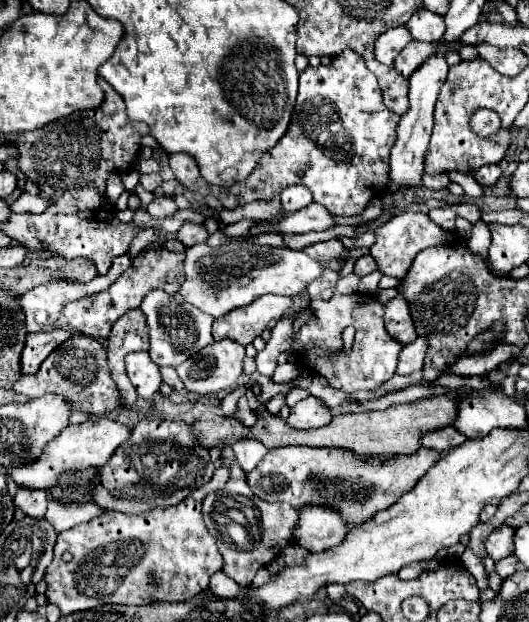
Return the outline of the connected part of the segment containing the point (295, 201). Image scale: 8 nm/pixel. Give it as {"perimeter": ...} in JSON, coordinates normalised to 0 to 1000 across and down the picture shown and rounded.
{"perimeter":[[[546,299],[543,305],[531,309],[531,341],[516,347],[509,357],[527,357],[531,350],[584,331],[592,325],[592,315],[584,312],[584,302],[577,299]]]}

